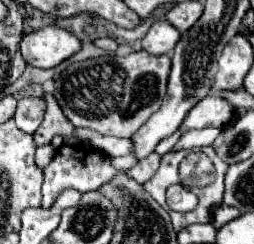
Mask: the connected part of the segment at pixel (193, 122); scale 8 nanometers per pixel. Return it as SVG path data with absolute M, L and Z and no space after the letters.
M207 96L189 110L179 130L187 132L187 130L201 130L207 126L221 128L227 126L233 118L235 118L235 108L227 100L223 100L221 96Z

